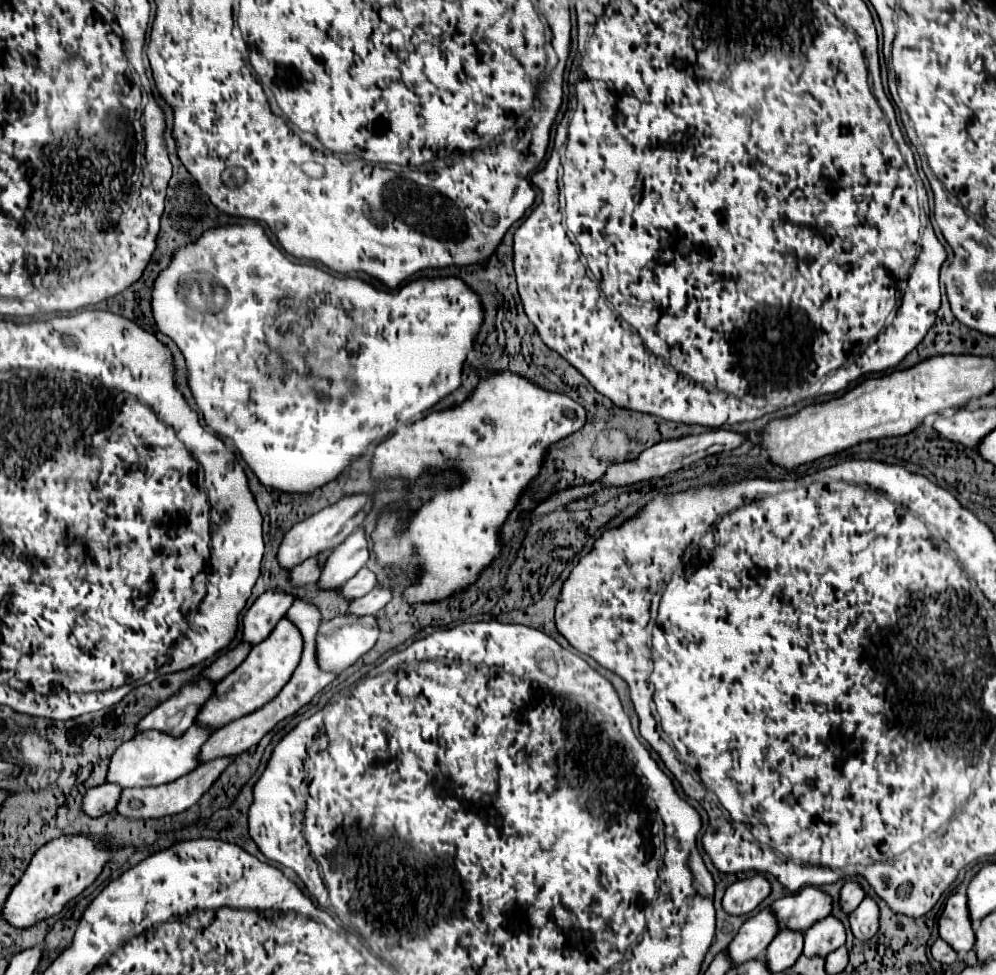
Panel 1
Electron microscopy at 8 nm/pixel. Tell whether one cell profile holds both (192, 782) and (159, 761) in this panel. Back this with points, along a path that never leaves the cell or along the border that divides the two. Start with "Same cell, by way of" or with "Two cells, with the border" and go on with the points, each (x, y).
Two cells, with the border (122, 789), (164, 785), (165, 783), (170, 783), (170, 780), (187, 775), (195, 767), (198, 767), (198, 764)

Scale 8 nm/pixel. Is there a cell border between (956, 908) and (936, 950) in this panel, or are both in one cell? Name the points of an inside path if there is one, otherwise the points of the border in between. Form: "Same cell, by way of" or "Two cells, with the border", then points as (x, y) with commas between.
Two cells, with the border (940, 938), (944, 939), (948, 943), (948, 946), (951, 947), (953, 951), (956, 951), (960, 956)

